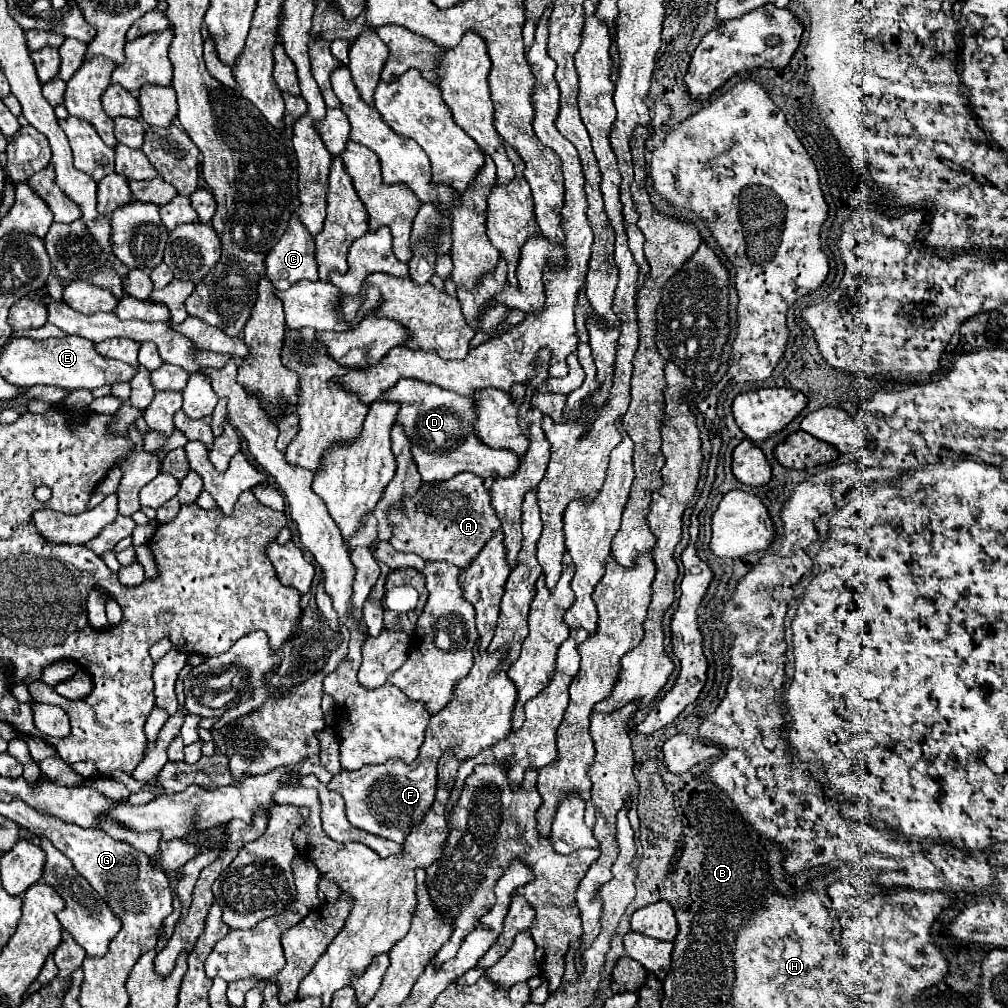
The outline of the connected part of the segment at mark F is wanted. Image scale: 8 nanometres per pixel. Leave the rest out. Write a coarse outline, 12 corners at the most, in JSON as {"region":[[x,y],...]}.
{"region":[[506,648],[474,652],[412,764],[342,770],[352,826],[404,844],[434,802],[438,758],[510,734]]}

